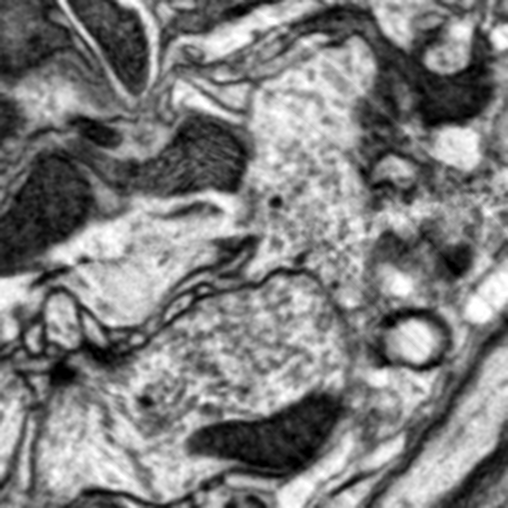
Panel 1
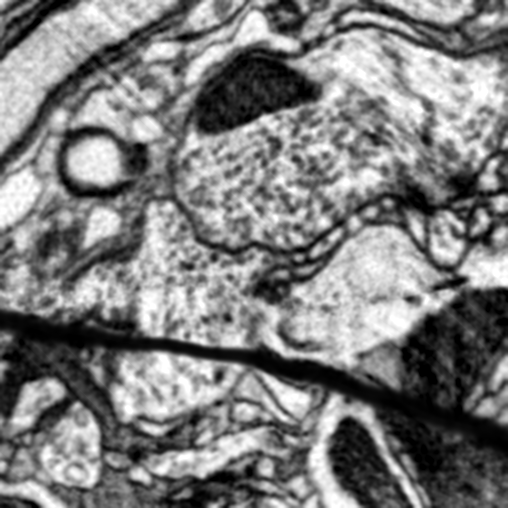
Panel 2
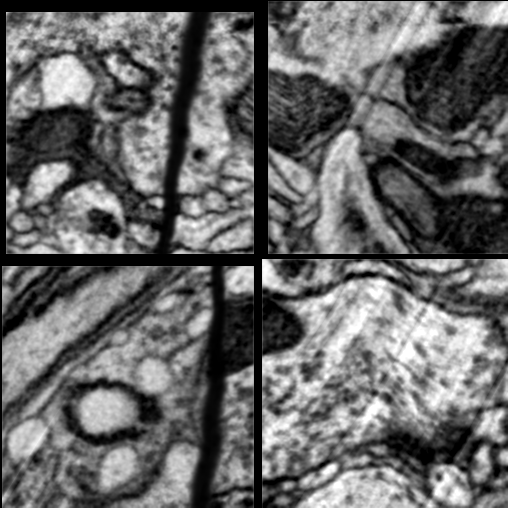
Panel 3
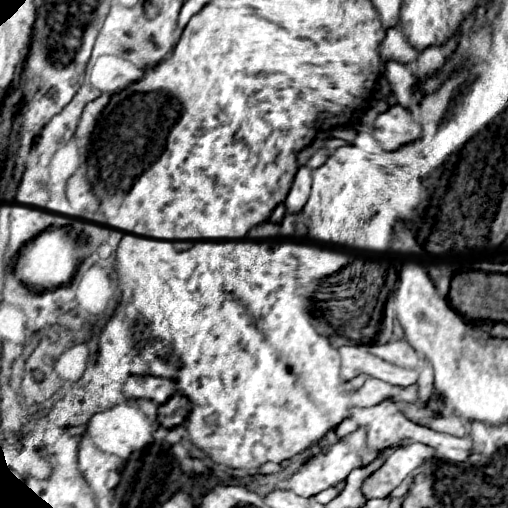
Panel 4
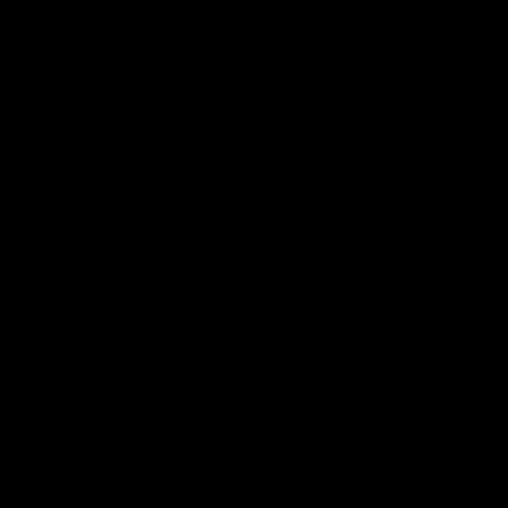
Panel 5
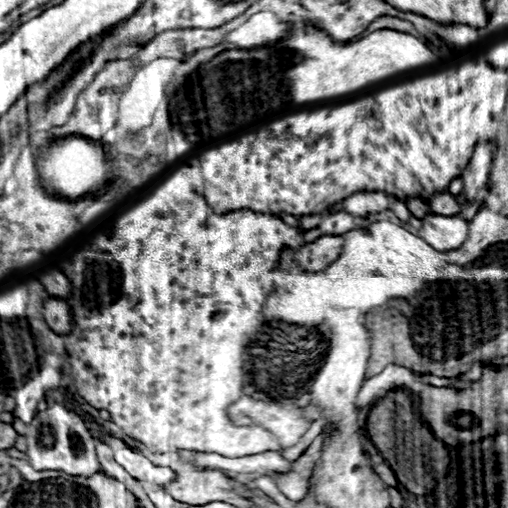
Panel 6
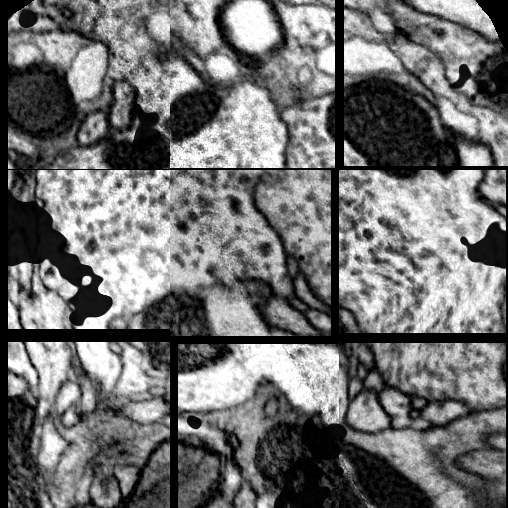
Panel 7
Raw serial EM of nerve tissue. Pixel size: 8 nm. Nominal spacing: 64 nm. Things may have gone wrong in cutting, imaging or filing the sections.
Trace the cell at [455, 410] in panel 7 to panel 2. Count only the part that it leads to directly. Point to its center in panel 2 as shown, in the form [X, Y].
[482, 221]

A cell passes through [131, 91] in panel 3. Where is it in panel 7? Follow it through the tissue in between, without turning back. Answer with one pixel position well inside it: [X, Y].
[92, 129]

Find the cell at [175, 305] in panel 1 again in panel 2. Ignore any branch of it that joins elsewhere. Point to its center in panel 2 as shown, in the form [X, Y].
[324, 246]

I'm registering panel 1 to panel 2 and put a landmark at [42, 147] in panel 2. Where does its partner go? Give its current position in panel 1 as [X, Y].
[470, 345]

